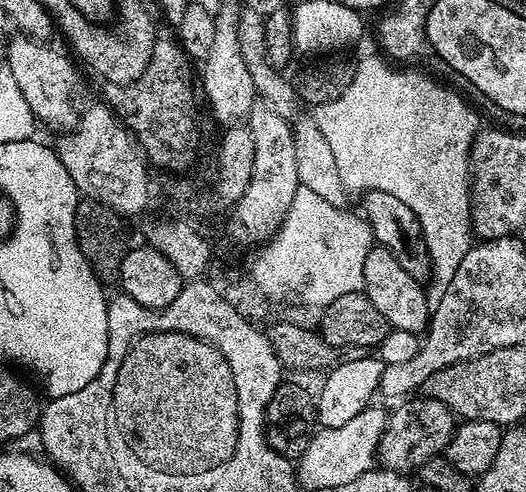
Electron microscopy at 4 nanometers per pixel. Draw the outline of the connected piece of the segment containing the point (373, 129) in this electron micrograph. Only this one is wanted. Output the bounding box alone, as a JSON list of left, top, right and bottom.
[315,56,479,302]

